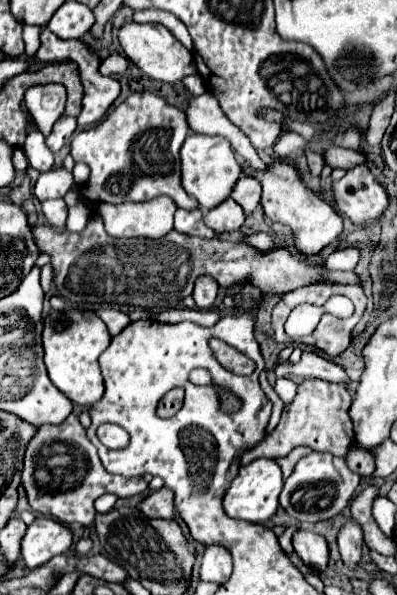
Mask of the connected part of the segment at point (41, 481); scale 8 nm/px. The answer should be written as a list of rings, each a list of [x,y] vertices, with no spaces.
[[[67,416],[65,422],[57,426],[39,426],[35,436],[31,438],[31,444],[27,444],[25,458],[23,458],[23,474],[21,484],[25,488],[27,500],[31,510],[53,516],[61,522],[77,522],[81,526],[91,526],[95,520],[93,502],[109,492],[117,492],[121,498],[129,498],[135,494],[143,494],[147,490],[147,484],[143,478],[123,478],[123,476],[111,476],[99,456],[97,448],[91,444],[91,440],[85,434],[85,428],[81,426],[77,416]]]

